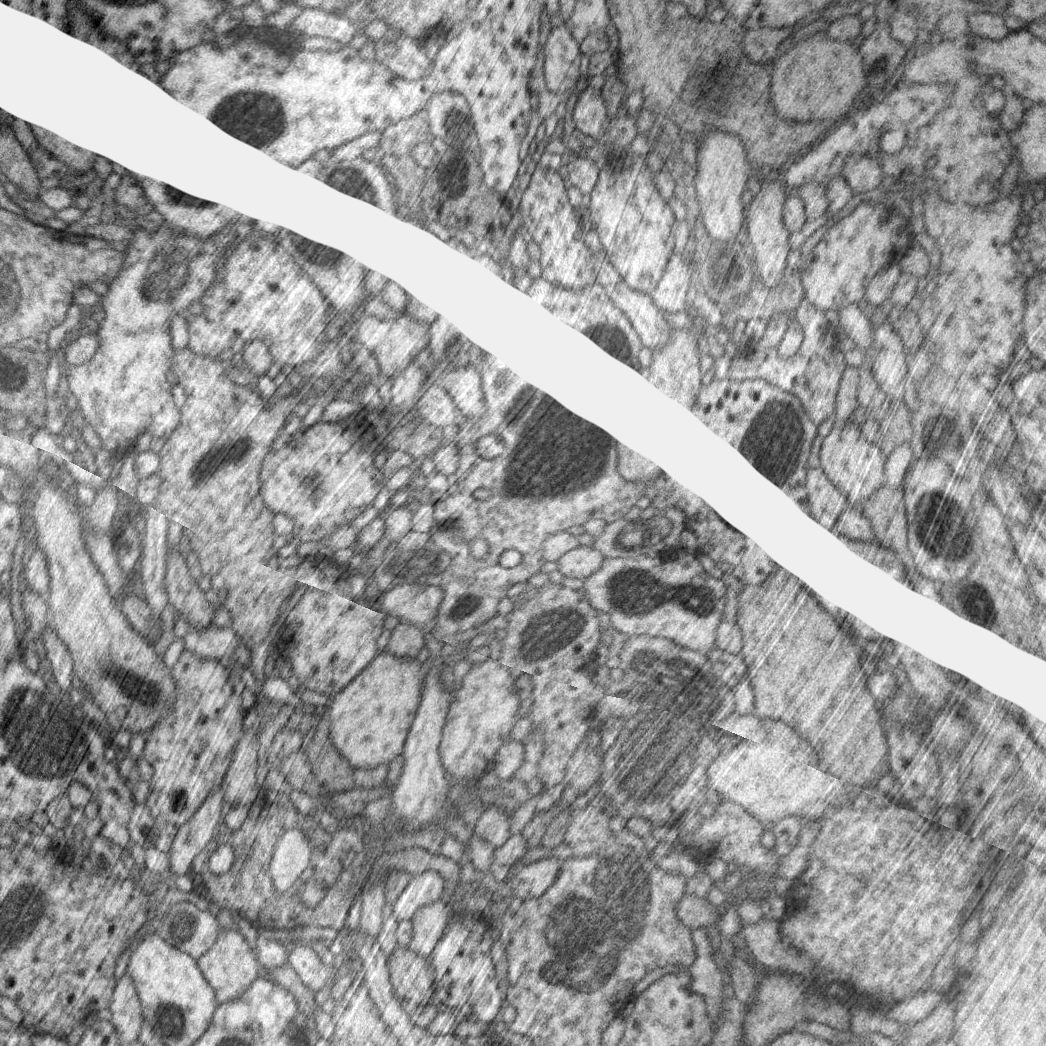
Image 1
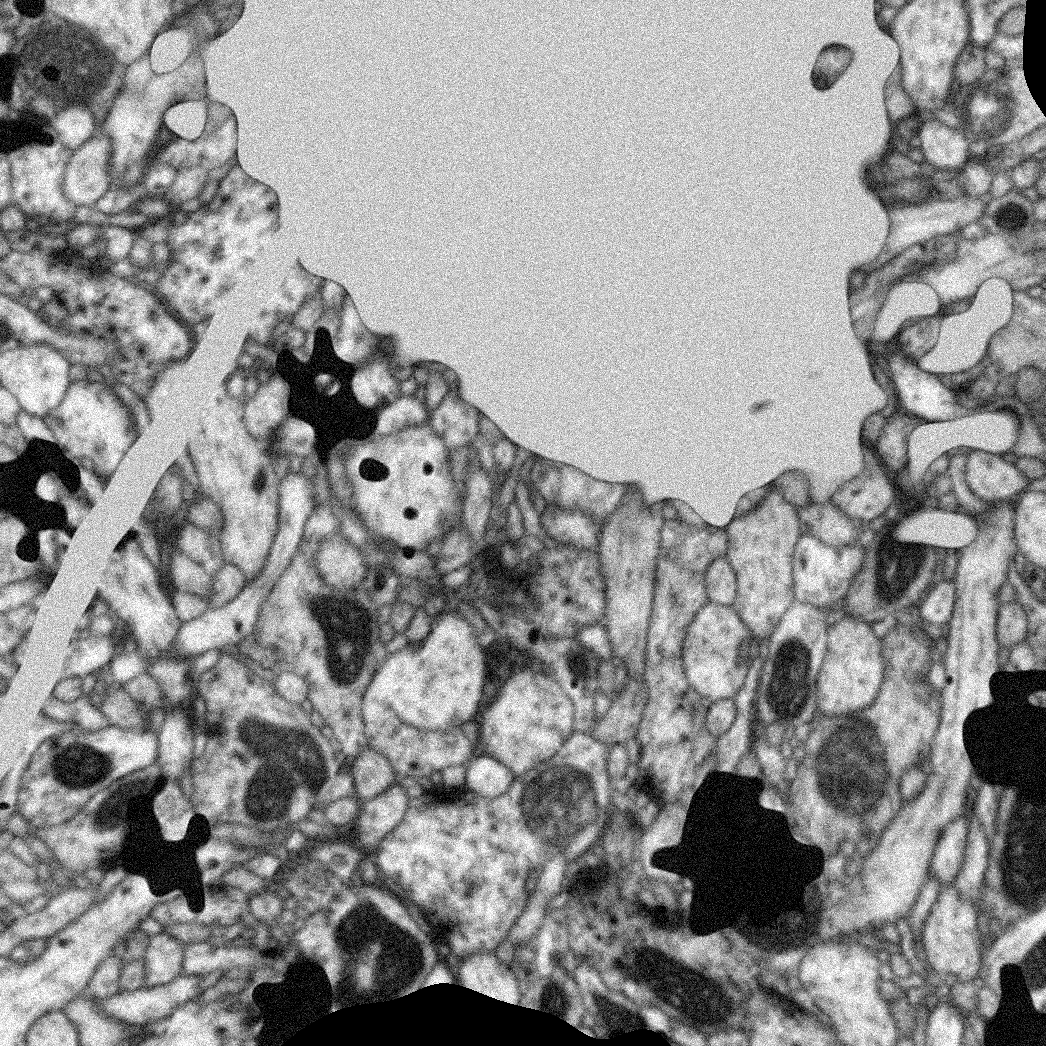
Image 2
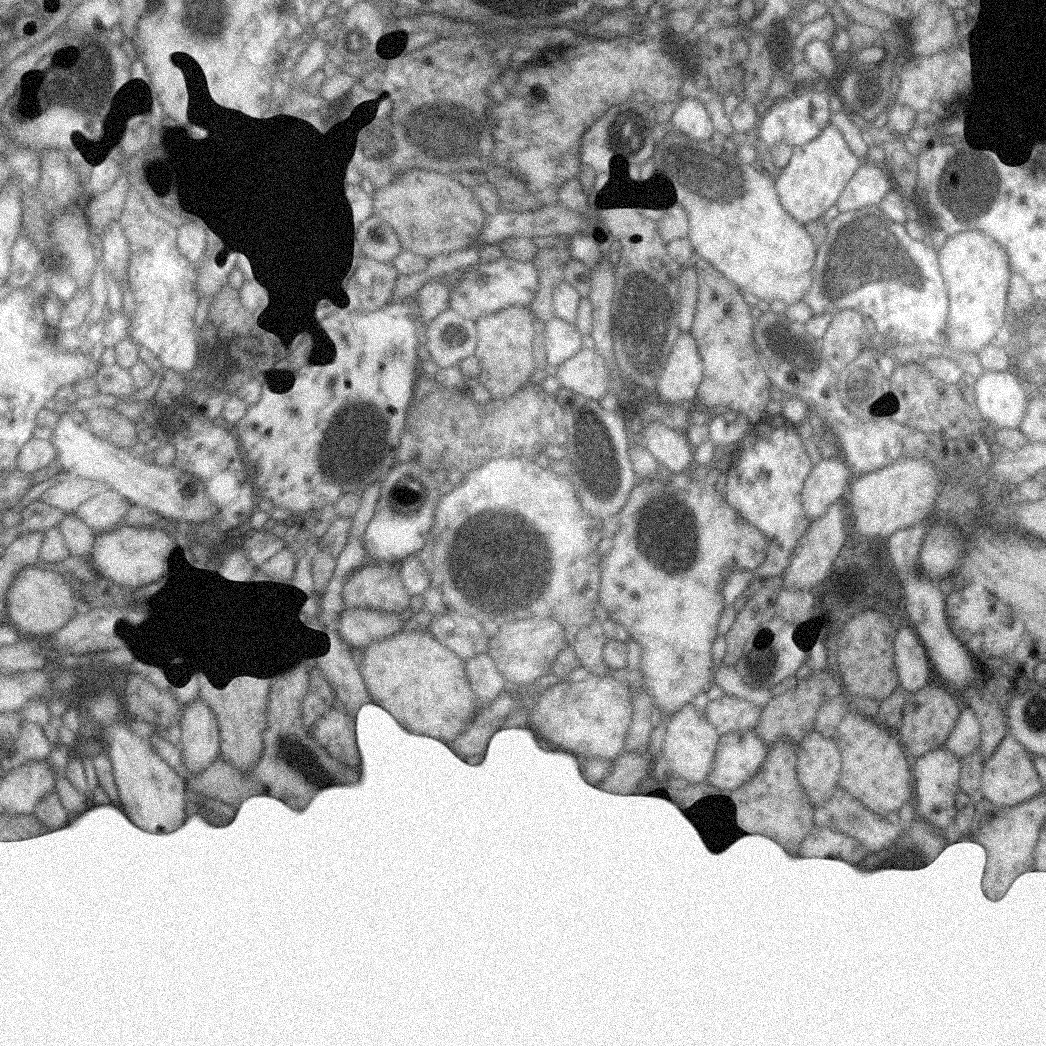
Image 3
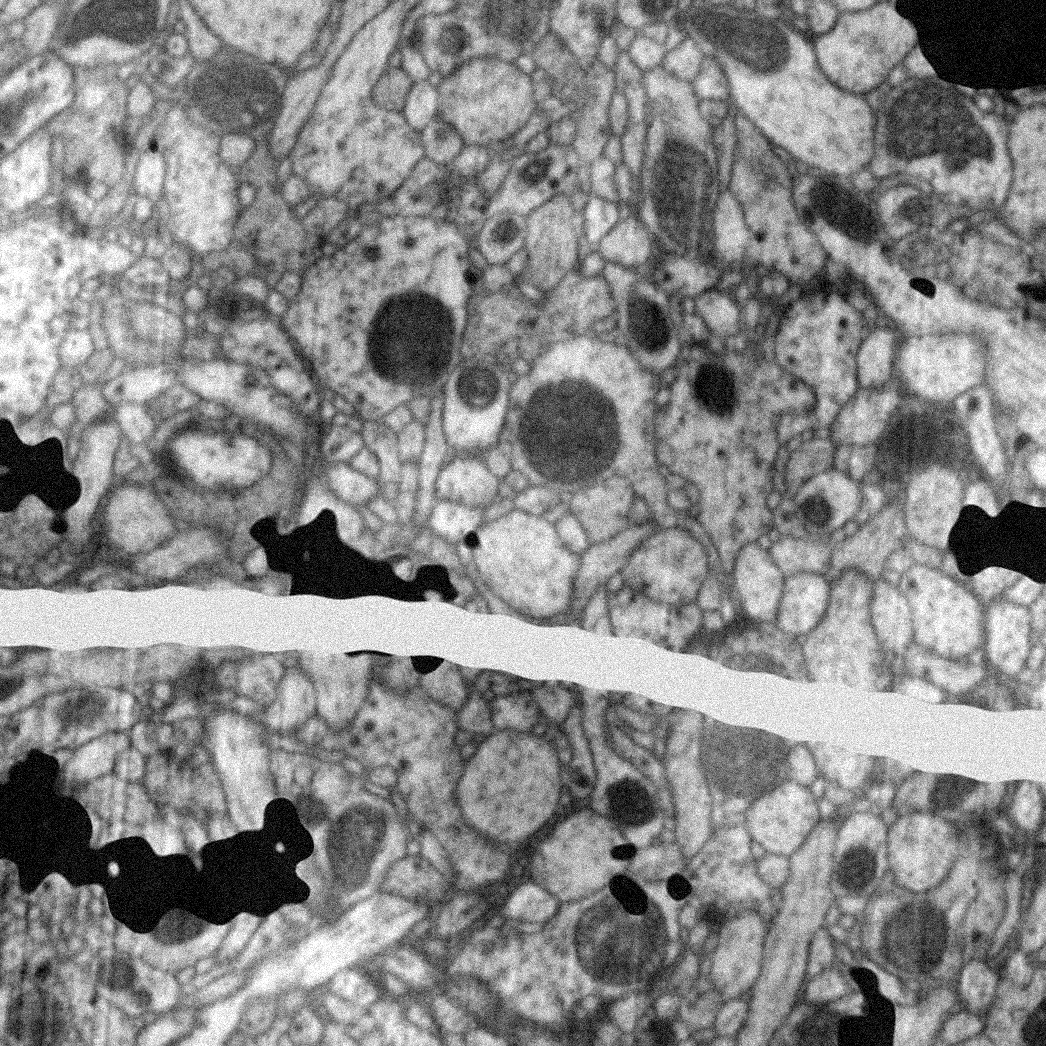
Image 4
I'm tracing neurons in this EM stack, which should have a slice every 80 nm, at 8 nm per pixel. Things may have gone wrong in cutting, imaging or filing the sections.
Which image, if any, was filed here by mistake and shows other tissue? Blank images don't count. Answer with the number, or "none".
1

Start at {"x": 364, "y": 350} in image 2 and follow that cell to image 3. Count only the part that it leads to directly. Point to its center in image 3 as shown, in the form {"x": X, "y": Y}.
{"x": 401, "y": 522}

